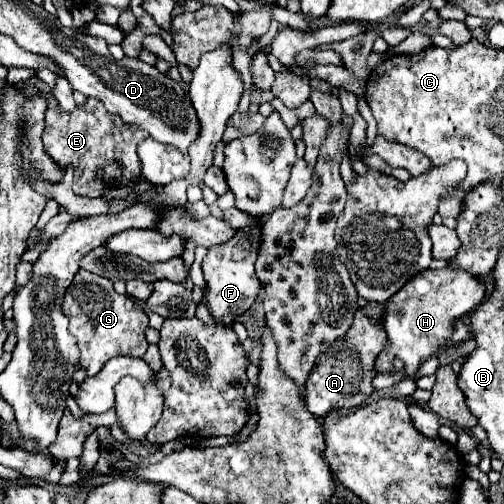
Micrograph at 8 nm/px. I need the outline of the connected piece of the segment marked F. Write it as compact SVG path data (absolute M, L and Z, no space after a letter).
M261 223L243 227L243 229L239 229L239 233L233 235L233 239L225 241L217 247L211 247L201 265L205 281L207 281L205 295L209 299L209 309L211 309L213 317L225 325L231 325L241 313L245 313L259 295L261 283L255 275L255 259L259 255L261 239L263 239Z

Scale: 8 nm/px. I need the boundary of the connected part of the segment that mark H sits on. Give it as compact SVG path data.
M453 267L445 269L427 269L421 275L415 275L405 283L393 299L387 301L387 315L385 315L385 331L387 331L387 345L385 351L377 357L377 373L395 373L393 367L395 359L403 361L403 375L407 379L415 377L421 363L425 363L433 353L437 353L447 339L453 335L453 323L473 311L477 303L485 301L487 297L487 283L485 279L477 279L477 275L469 275L469 271L457 271Z

